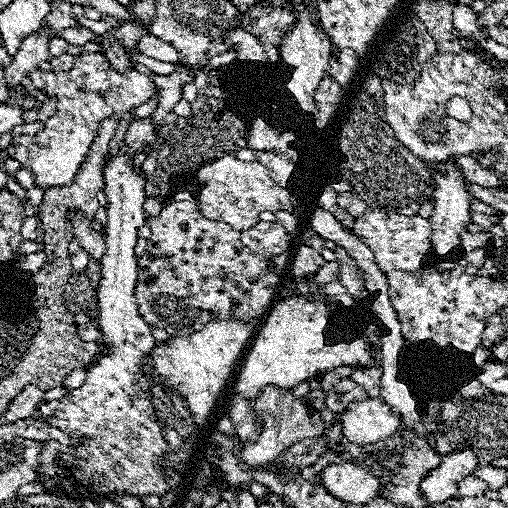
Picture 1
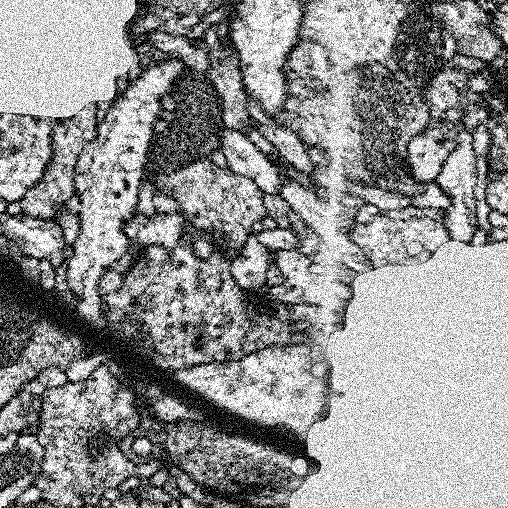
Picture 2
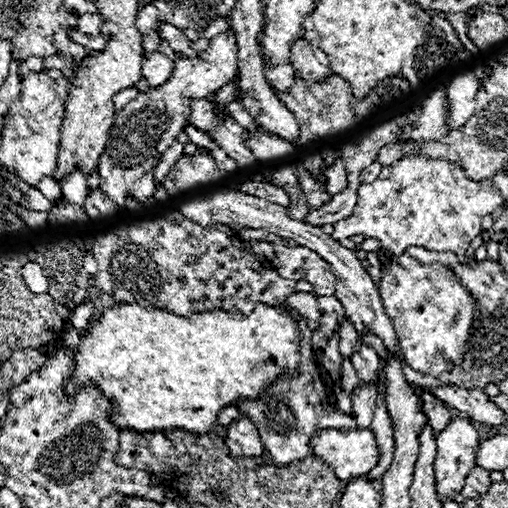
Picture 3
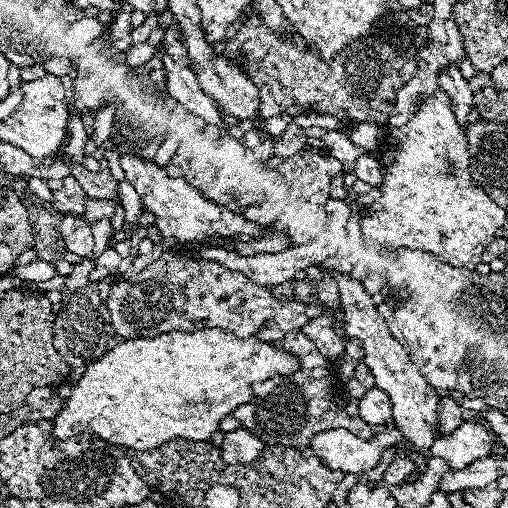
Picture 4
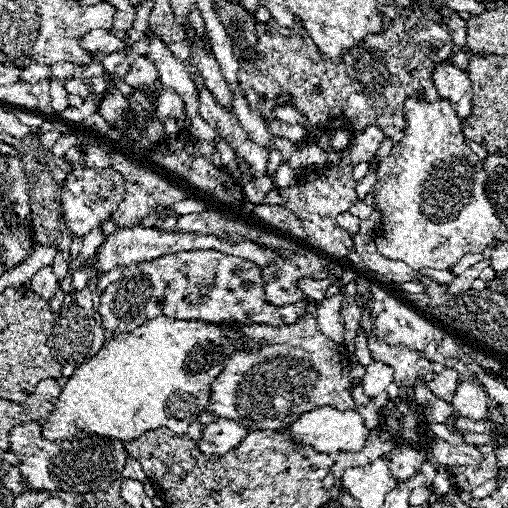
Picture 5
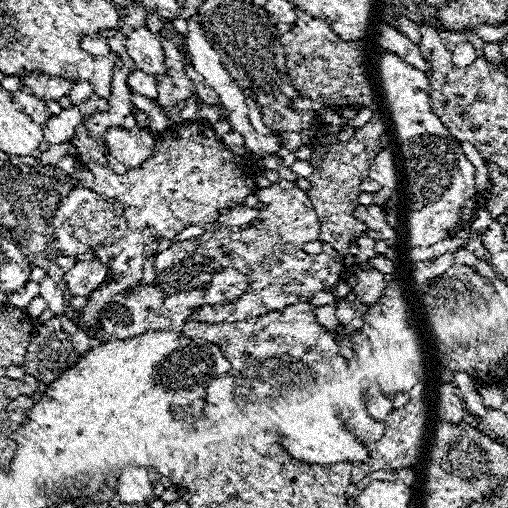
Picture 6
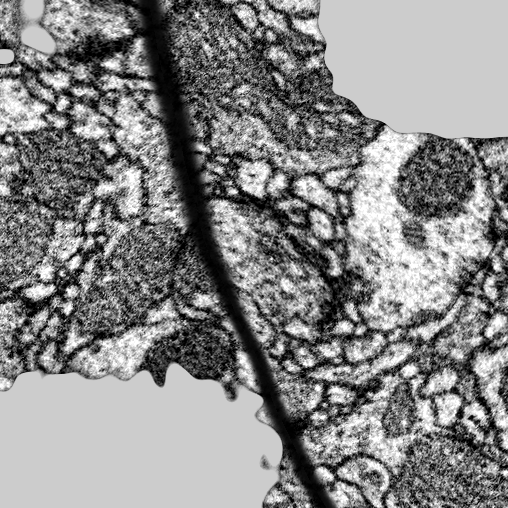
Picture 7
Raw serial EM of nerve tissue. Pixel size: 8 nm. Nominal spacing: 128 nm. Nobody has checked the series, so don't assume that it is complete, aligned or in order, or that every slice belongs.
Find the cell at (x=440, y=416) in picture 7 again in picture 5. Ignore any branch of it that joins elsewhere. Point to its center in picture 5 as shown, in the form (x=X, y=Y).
(x=471, y=401)

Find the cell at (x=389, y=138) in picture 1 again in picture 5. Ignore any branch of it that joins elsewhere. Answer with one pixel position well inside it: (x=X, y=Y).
(x=374, y=84)

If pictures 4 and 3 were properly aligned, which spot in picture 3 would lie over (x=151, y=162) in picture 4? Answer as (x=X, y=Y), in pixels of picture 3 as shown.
(x=146, y=181)

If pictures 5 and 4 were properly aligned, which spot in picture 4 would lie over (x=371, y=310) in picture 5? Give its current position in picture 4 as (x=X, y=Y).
(x=366, y=331)

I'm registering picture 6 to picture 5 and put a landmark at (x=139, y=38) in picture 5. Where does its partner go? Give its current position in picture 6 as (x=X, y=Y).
(x=144, y=43)

